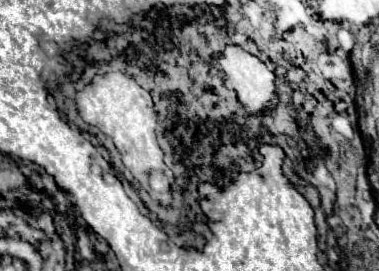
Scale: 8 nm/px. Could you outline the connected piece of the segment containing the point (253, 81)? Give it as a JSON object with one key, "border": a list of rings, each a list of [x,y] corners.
{"border":[[[227,45],[221,53],[213,53],[213,63],[207,63],[207,75],[223,79],[223,87],[235,91],[237,101],[245,107],[247,115],[259,115],[277,109],[279,95],[275,89],[275,73],[253,53],[239,45]]]}

